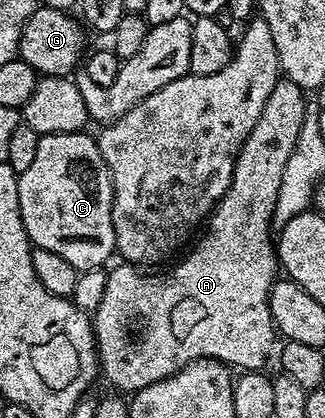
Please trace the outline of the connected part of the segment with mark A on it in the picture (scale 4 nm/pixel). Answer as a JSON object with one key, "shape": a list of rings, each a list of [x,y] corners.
{"shape":[[[280,78],[275,83],[273,94],[269,94],[269,98],[265,98],[265,110],[261,110],[261,118],[257,118],[257,126],[253,126],[249,138],[245,138],[245,142],[241,146],[239,157],[233,170],[233,182],[229,182],[229,190],[225,190],[225,194],[219,199],[219,204],[215,211],[211,213],[206,221],[205,229],[207,228],[207,233],[203,237],[200,235],[194,241],[194,244],[196,243],[195,249],[172,272],[159,272],[156,276],[142,276],[139,273],[142,271],[136,265],[126,262],[119,262],[115,269],[110,269],[107,272],[105,294],[101,297],[101,306],[97,306],[97,310],[93,313],[93,327],[95,330],[97,368],[101,376],[104,376],[115,387],[112,389],[118,390],[123,394],[134,394],[141,391],[145,386],[153,386],[157,382],[169,378],[173,373],[182,370],[186,364],[192,364],[194,360],[220,360],[221,363],[235,370],[259,370],[264,367],[263,363],[270,356],[272,359],[273,353],[277,348],[277,343],[275,344],[277,333],[267,299],[271,293],[271,287],[275,285],[277,273],[280,271],[281,265],[277,255],[277,244],[273,239],[271,219],[273,218],[273,206],[277,206],[277,194],[281,190],[281,177],[285,175],[285,162],[289,162],[289,154],[293,154],[293,146],[297,146],[297,134],[301,134],[301,122],[305,122],[305,110],[309,100],[308,97],[305,98],[303,96],[306,96],[304,89],[298,88],[289,79]]]}

